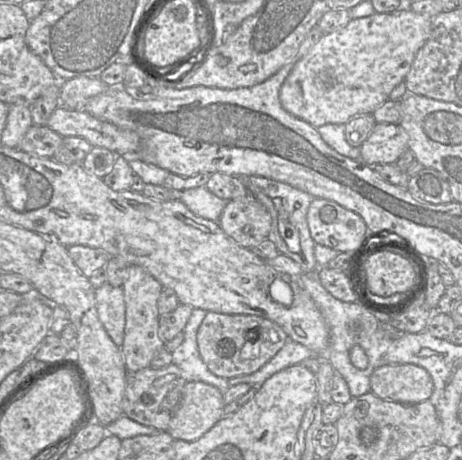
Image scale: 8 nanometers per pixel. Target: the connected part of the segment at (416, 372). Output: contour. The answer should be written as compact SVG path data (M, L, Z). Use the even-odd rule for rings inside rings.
M415 364L384 365L370 376L371 392L384 400L416 404L428 400L434 383L430 374Z

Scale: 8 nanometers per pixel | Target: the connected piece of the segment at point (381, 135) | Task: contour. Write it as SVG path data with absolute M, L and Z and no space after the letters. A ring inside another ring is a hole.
M376 124L360 146L361 161L369 166L395 163L408 150L409 135L400 124Z

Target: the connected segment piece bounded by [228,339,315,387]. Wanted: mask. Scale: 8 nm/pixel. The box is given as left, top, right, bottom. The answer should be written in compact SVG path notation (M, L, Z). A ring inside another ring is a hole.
M289 339L282 349L258 371L228 379L229 386L236 386L241 383L247 383L258 387L274 374L302 361L314 357L315 354L306 346Z

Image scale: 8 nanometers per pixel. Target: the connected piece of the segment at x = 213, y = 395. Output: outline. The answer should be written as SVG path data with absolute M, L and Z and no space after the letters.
M200 381L187 382L180 406L166 431L174 440L196 441L224 417L224 407L223 394L219 389Z

